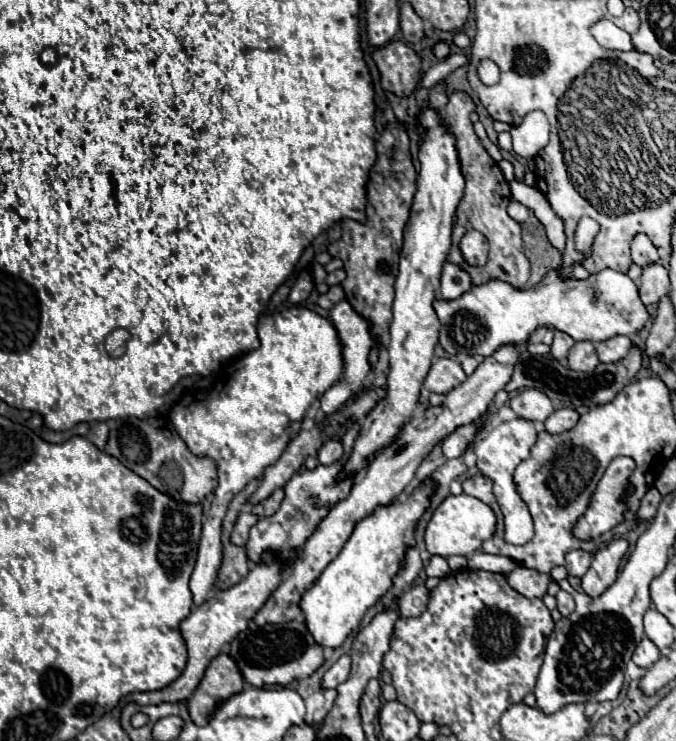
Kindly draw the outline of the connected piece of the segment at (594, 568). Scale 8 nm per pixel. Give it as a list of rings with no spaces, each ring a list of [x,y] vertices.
[[[617,539],[595,553],[589,571],[581,577],[581,587],[589,597],[599,597],[609,585],[613,585],[625,553],[627,553],[625,539]]]

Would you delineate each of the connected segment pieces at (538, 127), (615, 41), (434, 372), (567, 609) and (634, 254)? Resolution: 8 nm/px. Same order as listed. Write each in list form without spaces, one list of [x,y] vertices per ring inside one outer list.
[[[533,111],[517,127],[511,127],[513,151],[531,161],[549,141],[549,123],[541,111]]]
[[[603,19],[597,25],[593,25],[593,35],[597,37],[597,41],[601,45],[605,45],[605,49],[619,49],[619,51],[631,51],[633,41],[631,35],[623,29],[619,29],[617,25],[613,25],[611,21]]]
[[[435,359],[423,385],[427,391],[433,391],[433,393],[449,393],[451,389],[461,385],[465,379],[467,375],[459,361]]]
[[[561,589],[561,591],[555,595],[555,599],[557,599],[557,609],[561,611],[561,615],[563,615],[563,617],[569,617],[569,613],[573,613],[573,609],[575,609],[573,595]]]
[[[639,233],[633,239],[633,243],[631,243],[631,259],[639,267],[645,267],[645,265],[651,265],[651,263],[659,261],[659,251],[645,233]]]

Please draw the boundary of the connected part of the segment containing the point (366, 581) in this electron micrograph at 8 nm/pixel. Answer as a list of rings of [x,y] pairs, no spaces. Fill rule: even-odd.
[[[423,481],[415,487],[403,505],[379,507],[373,515],[361,519],[341,553],[301,595],[299,607],[305,615],[305,625],[317,645],[337,649],[351,631],[359,629],[365,611],[387,593],[387,589],[393,585],[393,575],[399,571],[405,545],[413,545],[415,523],[425,513],[431,493],[433,485]]]

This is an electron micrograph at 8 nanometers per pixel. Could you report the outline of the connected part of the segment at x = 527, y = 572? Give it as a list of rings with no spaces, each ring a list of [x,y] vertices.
[[[517,567],[513,573],[507,575],[507,583],[519,591],[521,595],[533,599],[533,597],[543,597],[547,593],[547,585],[551,583],[551,575],[539,573],[535,569],[527,567]]]

